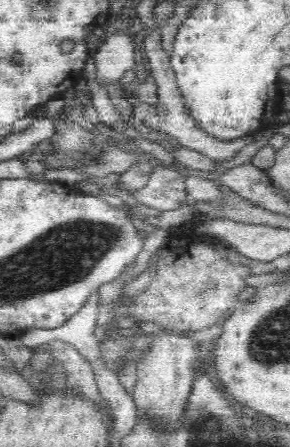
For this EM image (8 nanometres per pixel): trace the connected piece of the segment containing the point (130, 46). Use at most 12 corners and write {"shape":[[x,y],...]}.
{"shape":[[110,30],[93,55],[98,83],[134,65],[139,35]]}

